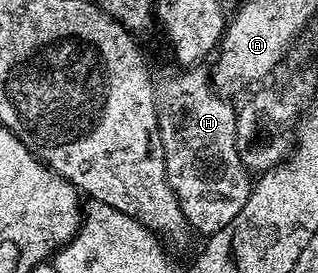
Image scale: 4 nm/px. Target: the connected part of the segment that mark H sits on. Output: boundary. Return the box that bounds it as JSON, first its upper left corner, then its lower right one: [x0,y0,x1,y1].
[154,66,252,234]

